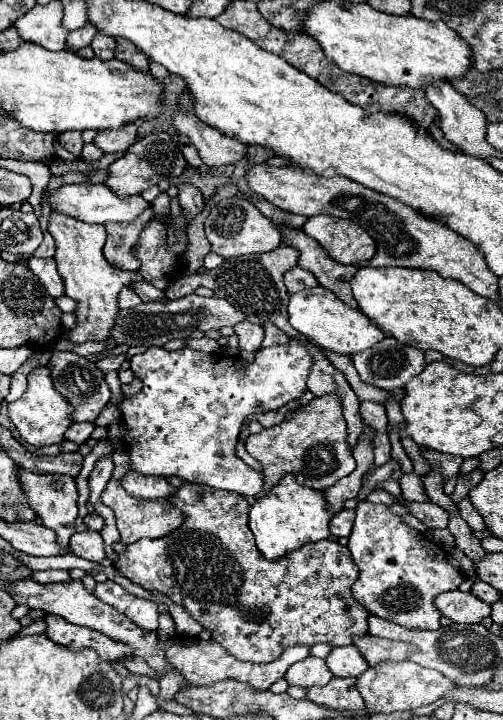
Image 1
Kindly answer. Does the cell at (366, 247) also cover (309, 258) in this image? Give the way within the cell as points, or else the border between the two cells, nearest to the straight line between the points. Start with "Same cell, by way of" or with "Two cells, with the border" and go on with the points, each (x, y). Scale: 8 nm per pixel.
Two cells, with the border (301, 229), (306, 235), (315, 239), (335, 262), (342, 265), (359, 264)

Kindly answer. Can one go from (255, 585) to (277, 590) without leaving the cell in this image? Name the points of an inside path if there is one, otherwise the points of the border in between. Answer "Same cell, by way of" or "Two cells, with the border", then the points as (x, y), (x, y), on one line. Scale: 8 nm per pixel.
Same cell, by way of (263, 599)

